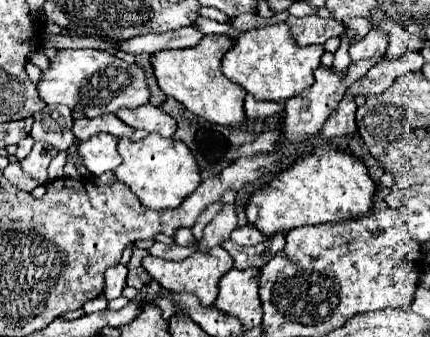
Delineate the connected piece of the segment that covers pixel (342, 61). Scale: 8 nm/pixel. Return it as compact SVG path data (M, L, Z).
M345 32L340 35L340 40L341 44L337 51L334 53L332 68L335 70L336 74L343 75L351 63L348 52L349 43Z

